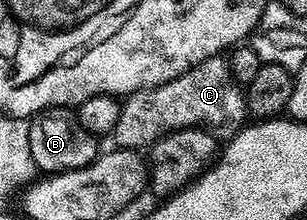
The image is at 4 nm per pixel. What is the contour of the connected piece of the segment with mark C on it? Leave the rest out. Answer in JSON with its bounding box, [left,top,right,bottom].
[112,55,248,150]

